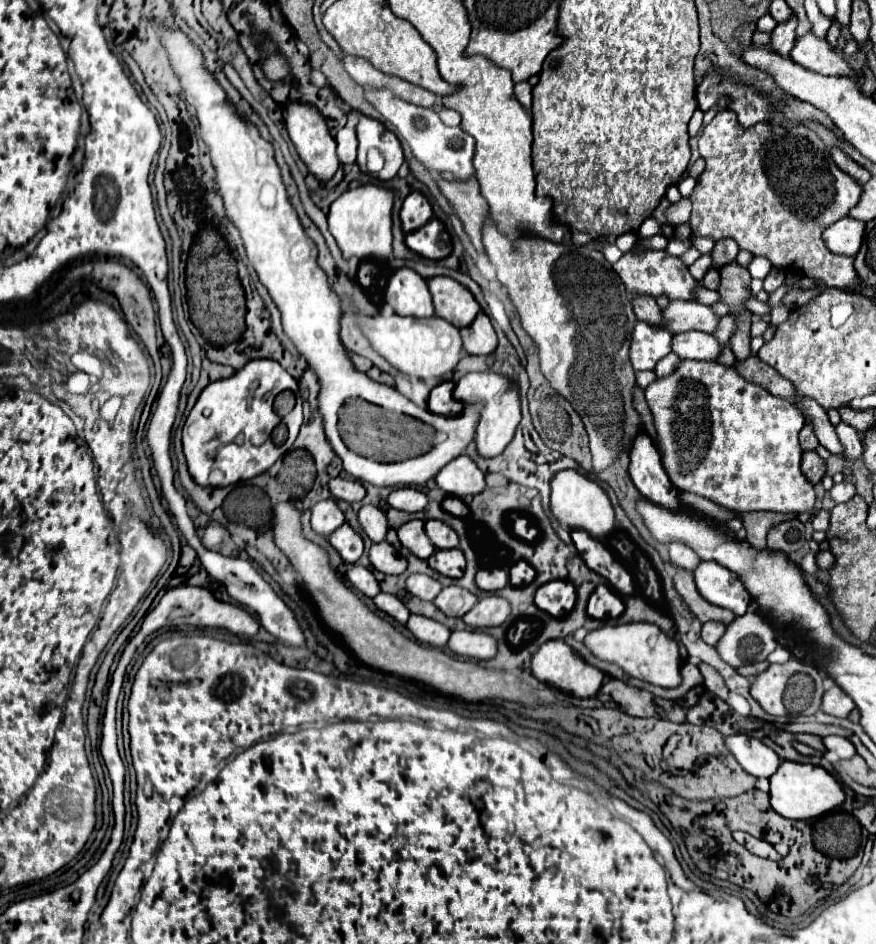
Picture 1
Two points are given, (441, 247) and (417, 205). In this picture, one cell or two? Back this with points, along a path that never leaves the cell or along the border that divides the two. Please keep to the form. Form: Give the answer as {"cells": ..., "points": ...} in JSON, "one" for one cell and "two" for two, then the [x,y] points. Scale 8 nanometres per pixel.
{"cells":"two","points":[[406,234],[420,229],[434,216]]}

